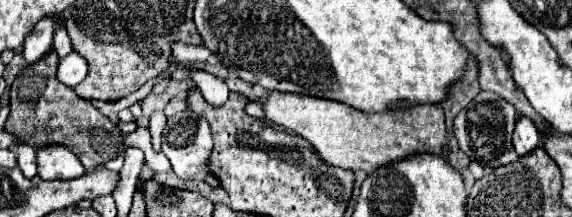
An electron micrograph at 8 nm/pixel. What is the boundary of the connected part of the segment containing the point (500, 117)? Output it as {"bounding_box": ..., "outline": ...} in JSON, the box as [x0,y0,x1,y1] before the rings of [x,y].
{"bounding_box":[453,97,517,167],"outline":[[[475,97],[453,121],[453,133],[459,149],[483,167],[501,167],[517,161],[517,153],[511,143],[517,111],[503,97]]]}

